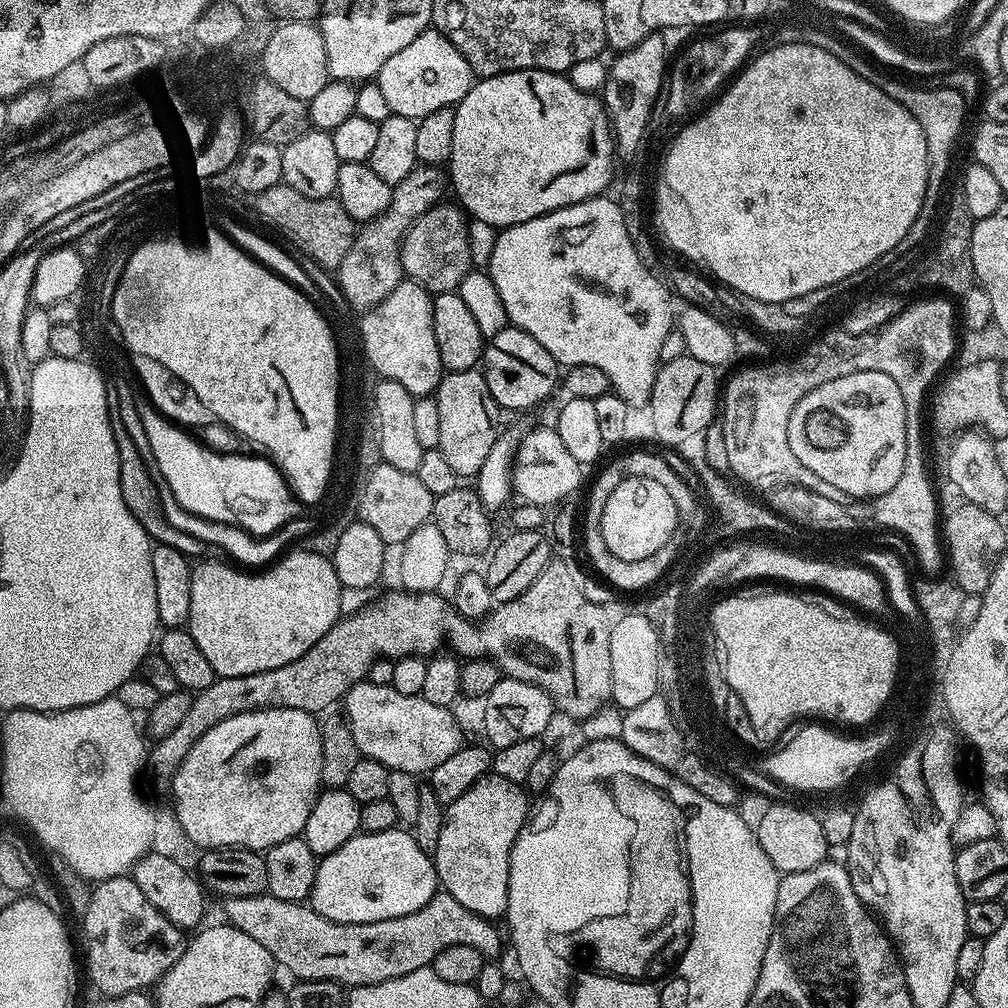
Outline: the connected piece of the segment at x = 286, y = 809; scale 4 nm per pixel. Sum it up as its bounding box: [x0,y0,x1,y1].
[170,708,322,853]

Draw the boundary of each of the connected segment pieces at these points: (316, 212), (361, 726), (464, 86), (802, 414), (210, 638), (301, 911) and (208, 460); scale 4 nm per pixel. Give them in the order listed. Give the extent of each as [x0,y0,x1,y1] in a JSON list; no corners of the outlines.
[[254,182,358,269],[344,680,464,776],[374,26,474,121],[788,372,906,498],[186,552,341,677],[223,890,500,986],[136,399,297,532]]

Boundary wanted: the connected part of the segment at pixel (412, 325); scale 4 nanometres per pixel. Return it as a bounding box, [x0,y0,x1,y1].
[358,278,446,398]

